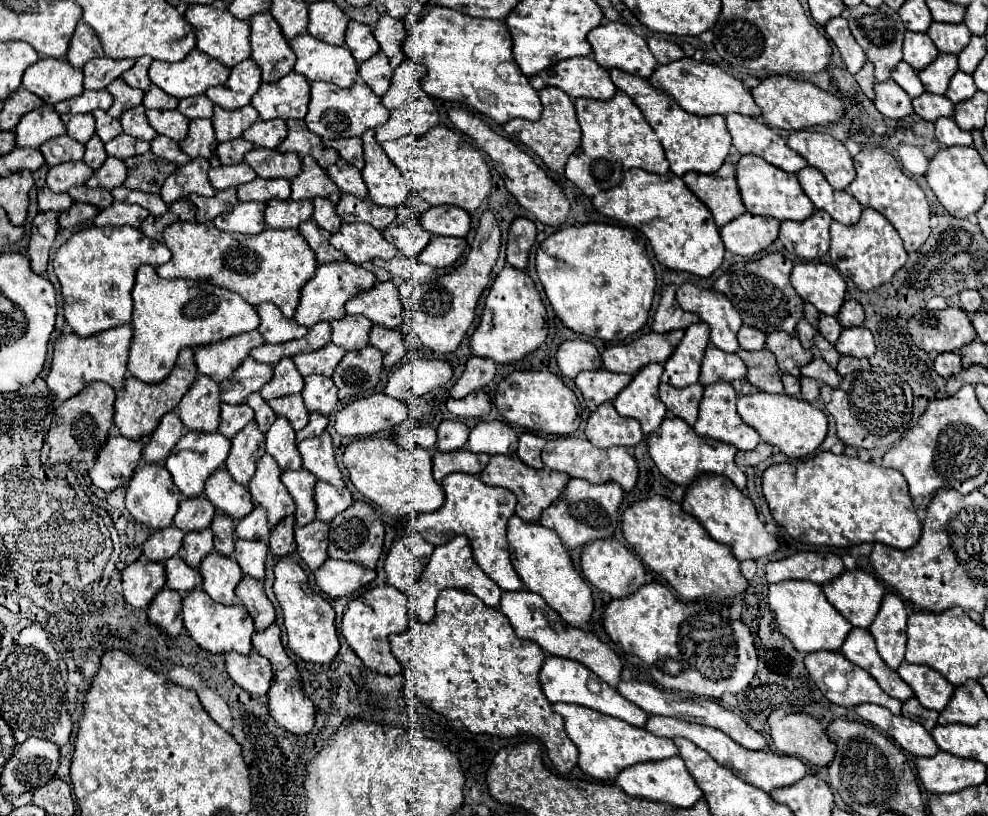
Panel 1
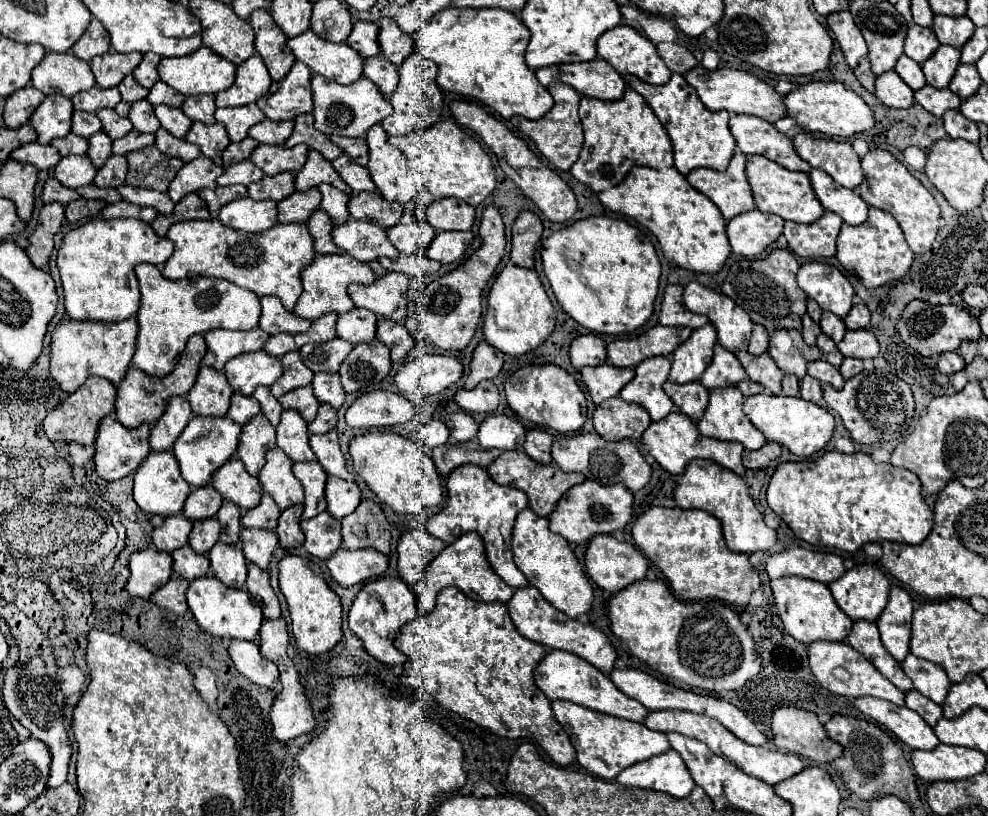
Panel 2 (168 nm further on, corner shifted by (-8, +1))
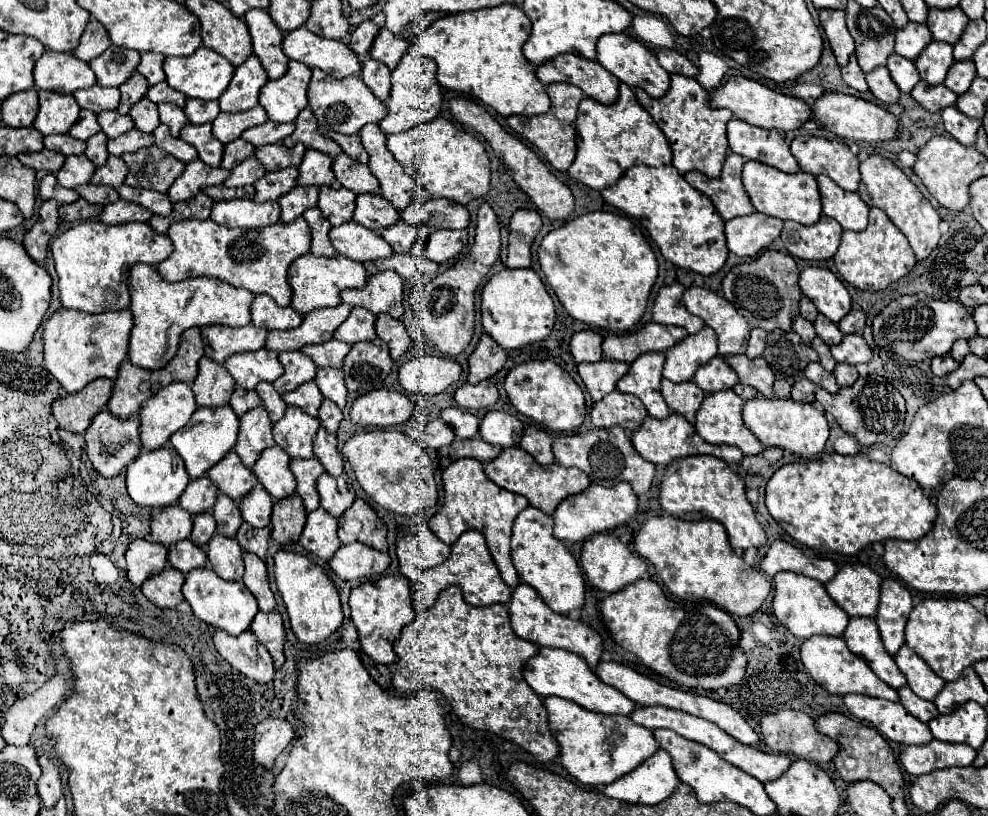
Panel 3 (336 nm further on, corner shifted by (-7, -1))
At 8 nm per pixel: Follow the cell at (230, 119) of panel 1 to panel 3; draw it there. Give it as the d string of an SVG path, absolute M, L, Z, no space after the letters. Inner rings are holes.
M255 106L245 112L237 112L237 114L219 112L219 116L213 120L213 136L223 144L227 144L239 138L243 130L259 126L263 122L267 122L267 114L261 106Z

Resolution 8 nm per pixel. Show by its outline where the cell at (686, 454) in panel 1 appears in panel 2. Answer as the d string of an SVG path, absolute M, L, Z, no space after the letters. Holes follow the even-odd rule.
M670 412L666 418L652 422L648 426L648 430L642 434L642 444L648 448L648 452L656 458L656 462L668 470L670 474L684 474L686 466L694 460L694 458L704 458L704 460L712 460L740 476L746 474L746 468L742 466L742 452L744 448L740 446L740 442L722 442L722 440L712 440L706 438L698 432L696 424L682 412Z

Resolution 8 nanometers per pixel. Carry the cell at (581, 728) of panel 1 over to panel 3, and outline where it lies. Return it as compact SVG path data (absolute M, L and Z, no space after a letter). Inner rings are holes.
M555 696L543 698L543 706L547 710L549 728L559 742L559 758L563 768L585 786L597 788L615 782L659 748L653 732L643 726L631 724L631 718L627 716L597 714L577 706L571 700Z

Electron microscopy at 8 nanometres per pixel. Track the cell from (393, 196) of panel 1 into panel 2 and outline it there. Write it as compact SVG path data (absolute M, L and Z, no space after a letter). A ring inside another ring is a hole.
M380 124L368 130L366 140L370 148L368 170L384 200L400 204L412 200L416 196L416 188L408 178L408 162L404 154L388 144L388 136Z

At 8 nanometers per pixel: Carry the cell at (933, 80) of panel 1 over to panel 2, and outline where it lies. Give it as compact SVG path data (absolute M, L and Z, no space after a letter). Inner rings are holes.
M940 46L924 64L922 72L930 86L946 88L960 66L960 50L954 46Z

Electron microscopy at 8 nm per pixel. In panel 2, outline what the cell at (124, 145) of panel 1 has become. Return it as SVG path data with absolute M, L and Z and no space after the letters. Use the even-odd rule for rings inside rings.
M132 130L132 132L128 132L126 136L114 140L112 152L124 156L124 154L128 154L128 152L132 152L132 150L142 150L142 148L146 148L146 146L150 146L150 144L154 144L154 134L142 134L142 132L138 132L138 130Z

